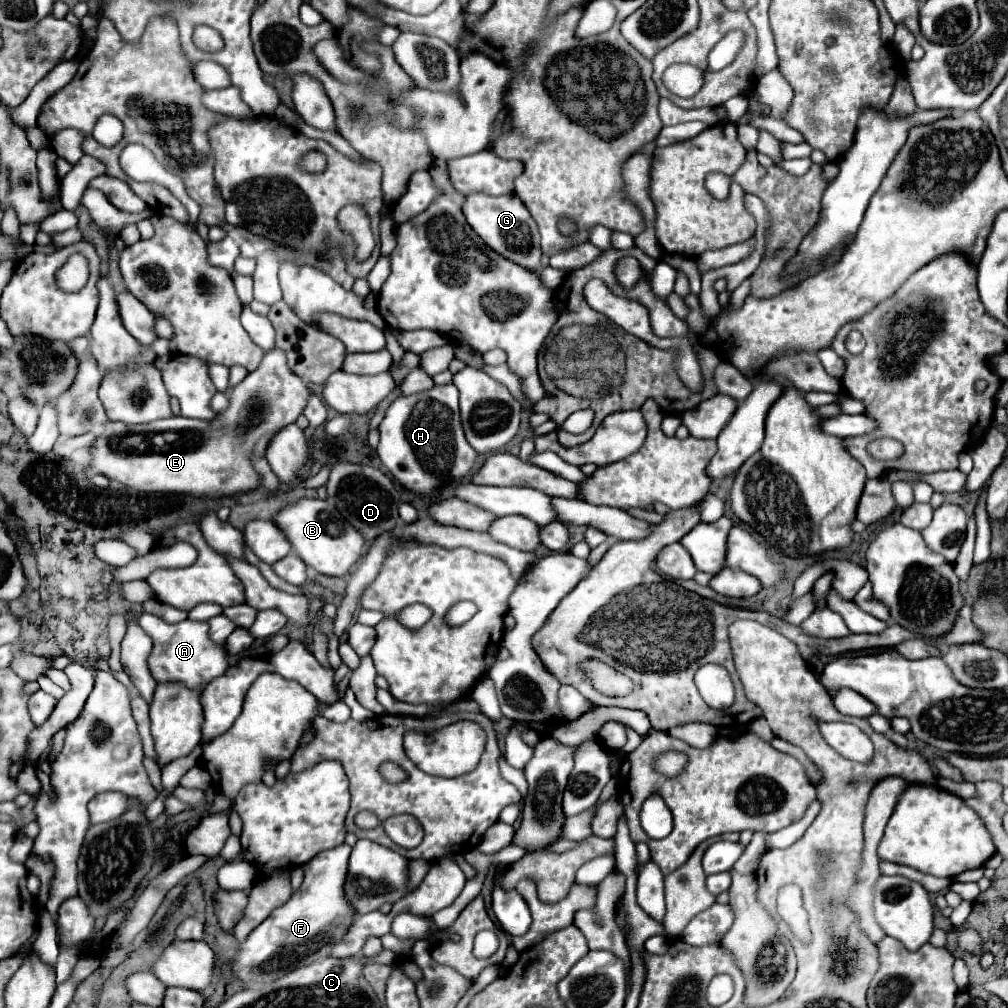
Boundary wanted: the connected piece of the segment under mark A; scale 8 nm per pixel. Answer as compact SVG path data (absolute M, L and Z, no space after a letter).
M142 612L140 626L144 632L152 638L154 646L148 656L148 668L152 678L158 684L168 682L180 682L190 690L204 690L214 678L222 676L228 668L228 656L224 646L218 646L208 636L208 622L196 622L196 620L184 620L180 624L168 624L158 616L152 616L148 612Z

